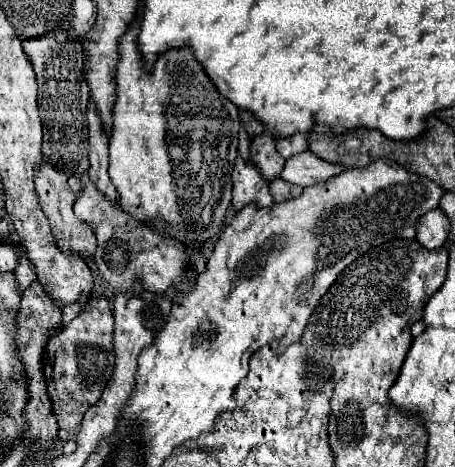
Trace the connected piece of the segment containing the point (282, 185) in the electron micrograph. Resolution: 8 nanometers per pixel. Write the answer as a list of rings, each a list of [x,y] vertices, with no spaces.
[[[273,179],[269,183],[269,189],[271,189],[271,195],[277,203],[283,203],[287,199],[293,199],[293,197],[299,196],[303,189],[299,186],[283,181],[283,179]]]

